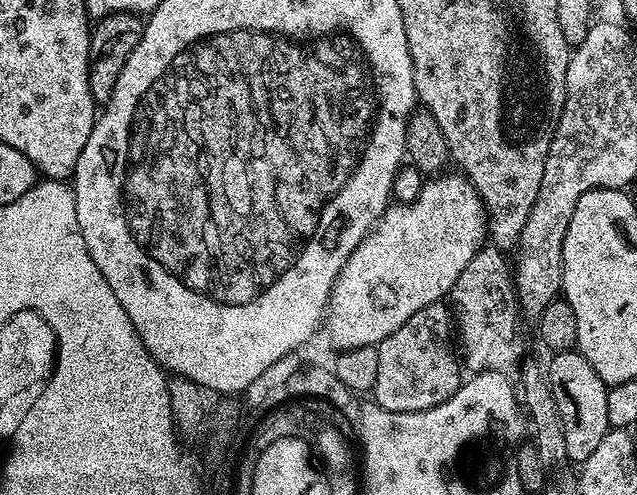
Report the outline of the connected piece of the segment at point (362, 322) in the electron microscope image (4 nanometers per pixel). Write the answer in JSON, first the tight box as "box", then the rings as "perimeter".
{"box":[324,171,489,350],"perimeter":[[[456,171],[450,172],[425,180],[414,201],[387,206],[364,240],[357,245],[356,251],[345,261],[341,275],[337,277],[330,292],[324,318],[324,331],[326,329],[335,350],[377,346],[417,311],[441,302],[449,296],[464,267],[483,246],[489,226],[483,200],[465,176]]]}

